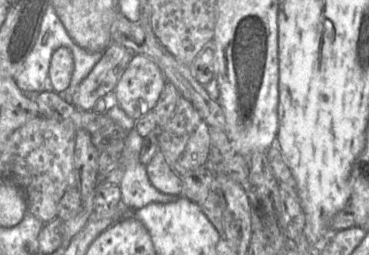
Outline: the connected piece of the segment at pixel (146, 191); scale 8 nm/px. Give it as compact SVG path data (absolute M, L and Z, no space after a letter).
M135 128L126 137L119 162L124 170L120 181L121 203L130 210L136 210L150 203L168 203L178 196L158 191L149 181L146 165L140 162L139 156L144 137Z

